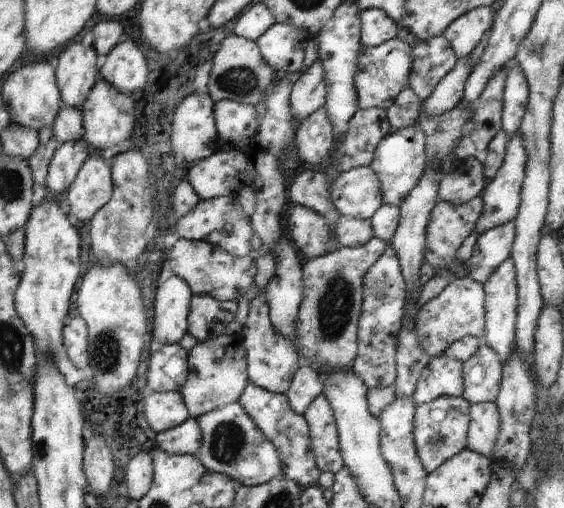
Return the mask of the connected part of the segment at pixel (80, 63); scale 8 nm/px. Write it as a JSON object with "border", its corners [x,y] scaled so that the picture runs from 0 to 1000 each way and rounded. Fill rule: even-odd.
{"border":[[[145,81],[124,85],[96,116],[101,171],[121,211],[144,215],[167,163],[179,154],[170,116],[165,93],[149,93]]]}

